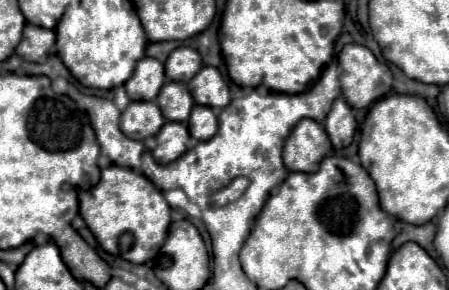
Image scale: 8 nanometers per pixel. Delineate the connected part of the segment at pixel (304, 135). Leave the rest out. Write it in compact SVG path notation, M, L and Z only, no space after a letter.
M300 120L288 136L282 152L284 166L290 172L316 172L320 160L330 150L330 138L316 120Z

